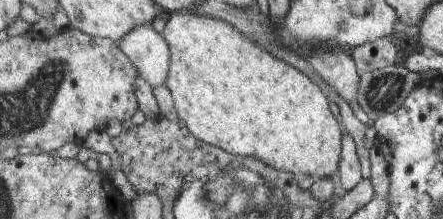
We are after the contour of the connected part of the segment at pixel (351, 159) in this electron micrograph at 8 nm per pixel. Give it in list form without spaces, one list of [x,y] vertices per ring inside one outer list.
[[[344,129],[345,137],[343,141],[343,154],[341,165],[338,169],[337,182],[347,192],[354,189],[363,177],[363,167],[360,161],[359,151],[357,150],[357,141],[354,136]]]

